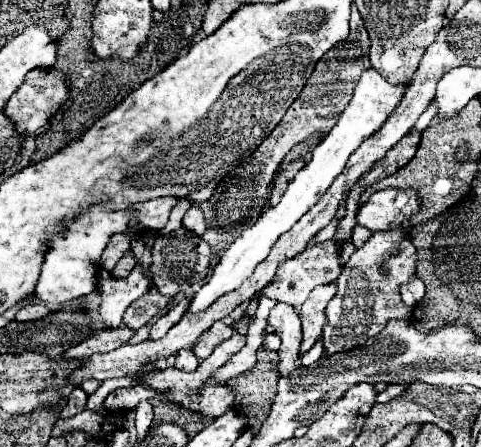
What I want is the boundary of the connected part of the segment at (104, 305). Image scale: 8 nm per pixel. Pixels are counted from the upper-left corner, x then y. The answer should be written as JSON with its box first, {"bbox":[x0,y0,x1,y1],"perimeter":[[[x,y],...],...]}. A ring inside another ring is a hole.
{"bbox":[97,267,149,329],"perimeter":[[[135,267],[129,277],[123,279],[111,279],[109,273],[103,269],[99,273],[99,285],[97,289],[103,293],[103,301],[99,307],[99,313],[107,327],[115,329],[123,323],[125,309],[139,299],[143,293],[149,291],[149,281],[143,275],[141,267]]]}

